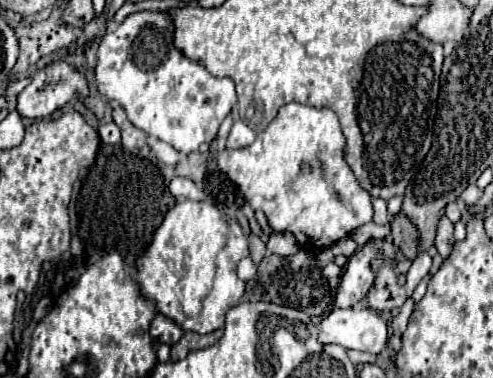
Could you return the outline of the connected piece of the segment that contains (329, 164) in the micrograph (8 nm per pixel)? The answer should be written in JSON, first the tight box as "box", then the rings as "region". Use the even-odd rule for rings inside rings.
{"box":[218,104,372,250],"region":[[[284,104],[276,118],[262,130],[256,140],[246,148],[224,150],[218,154],[220,170],[234,182],[240,195],[250,202],[254,210],[262,210],[274,228],[274,232],[290,232],[296,236],[302,250],[324,250],[332,246],[336,240],[350,236],[352,230],[368,224],[372,220],[372,198],[360,186],[358,178],[350,170],[344,160],[344,134],[340,130],[338,118],[330,108],[314,108],[306,104]],[[304,168],[310,169],[311,178],[303,179]],[[324,180],[324,188],[318,188],[319,182]]]}

